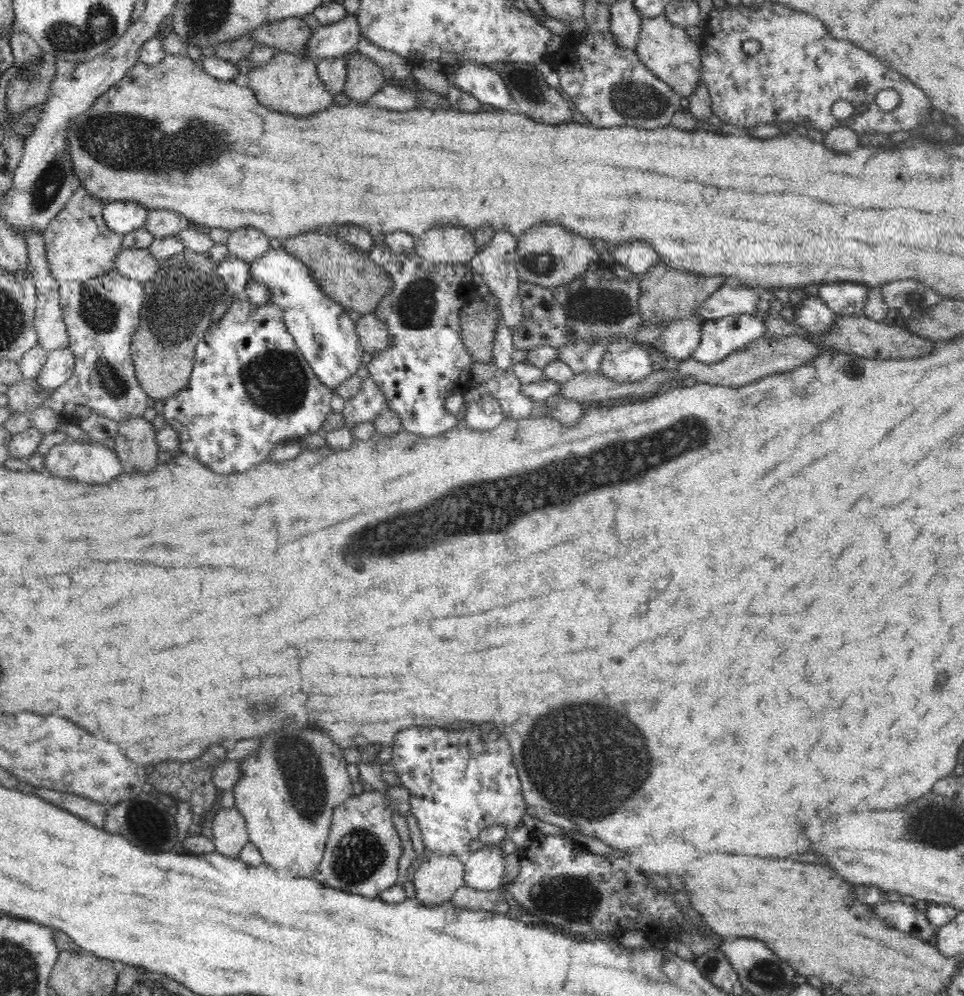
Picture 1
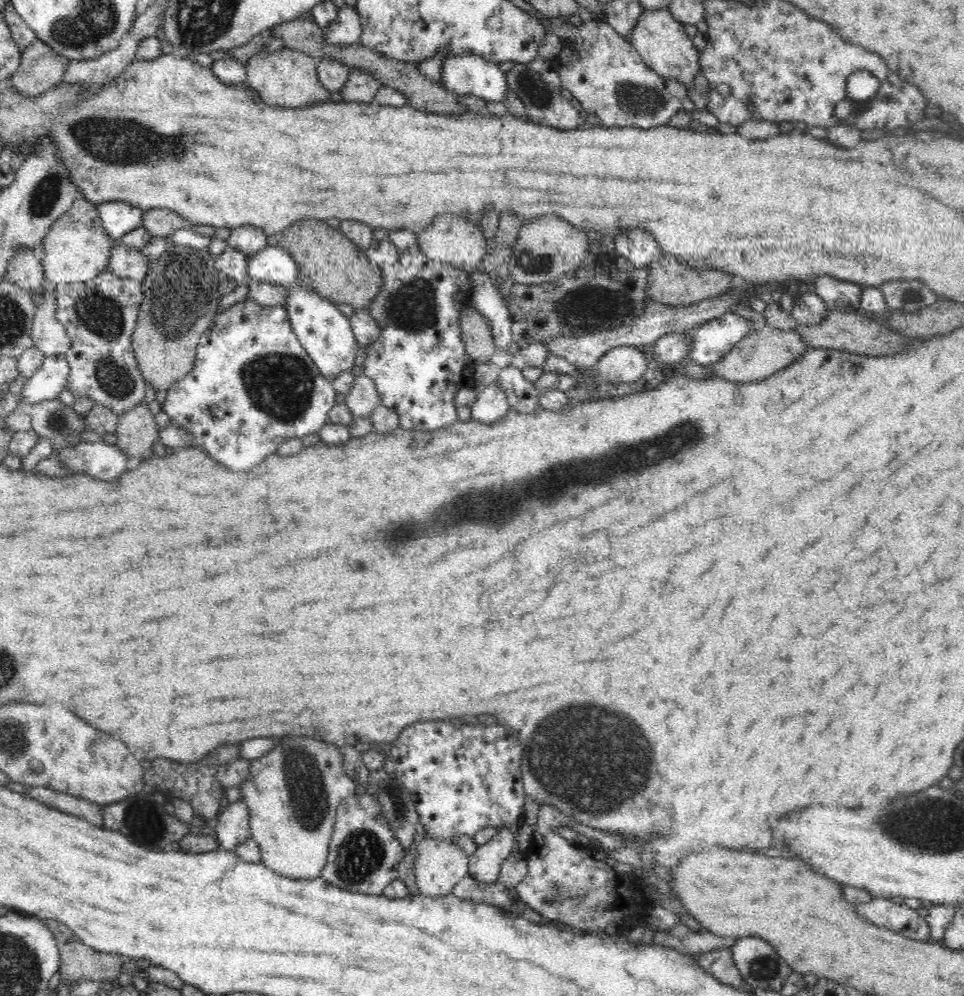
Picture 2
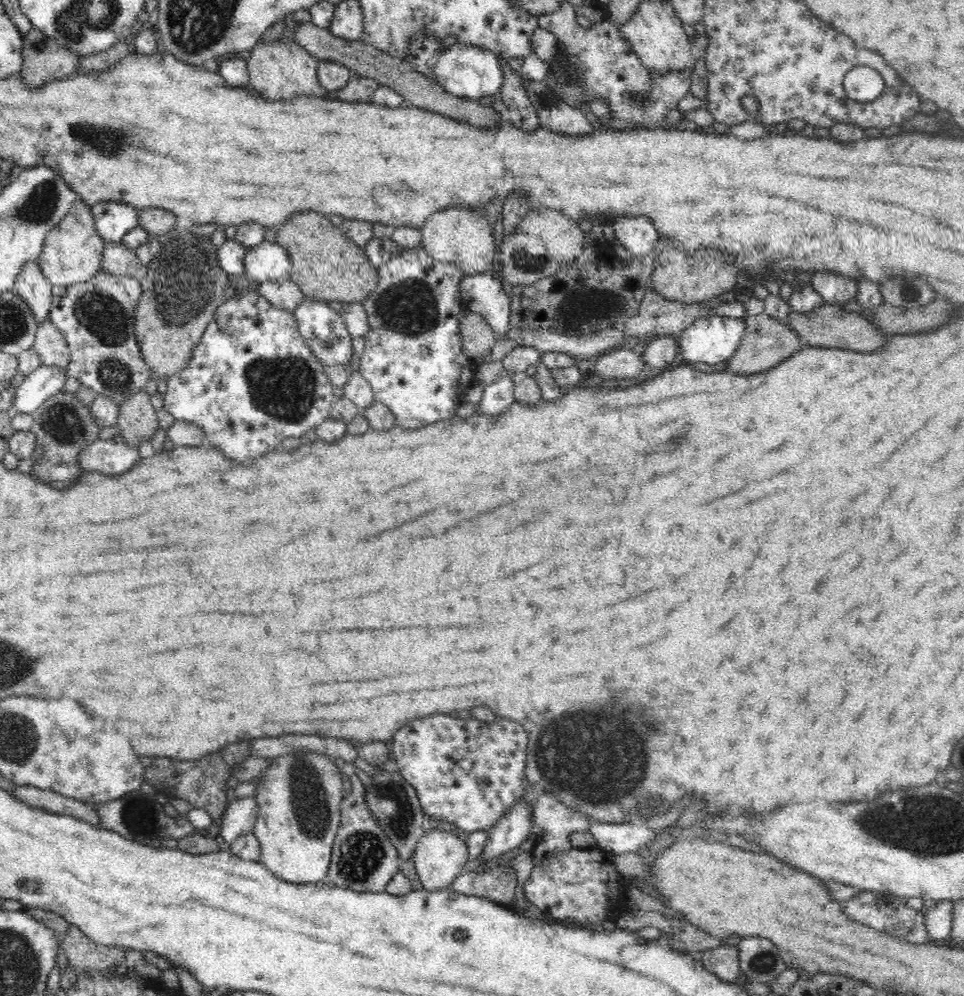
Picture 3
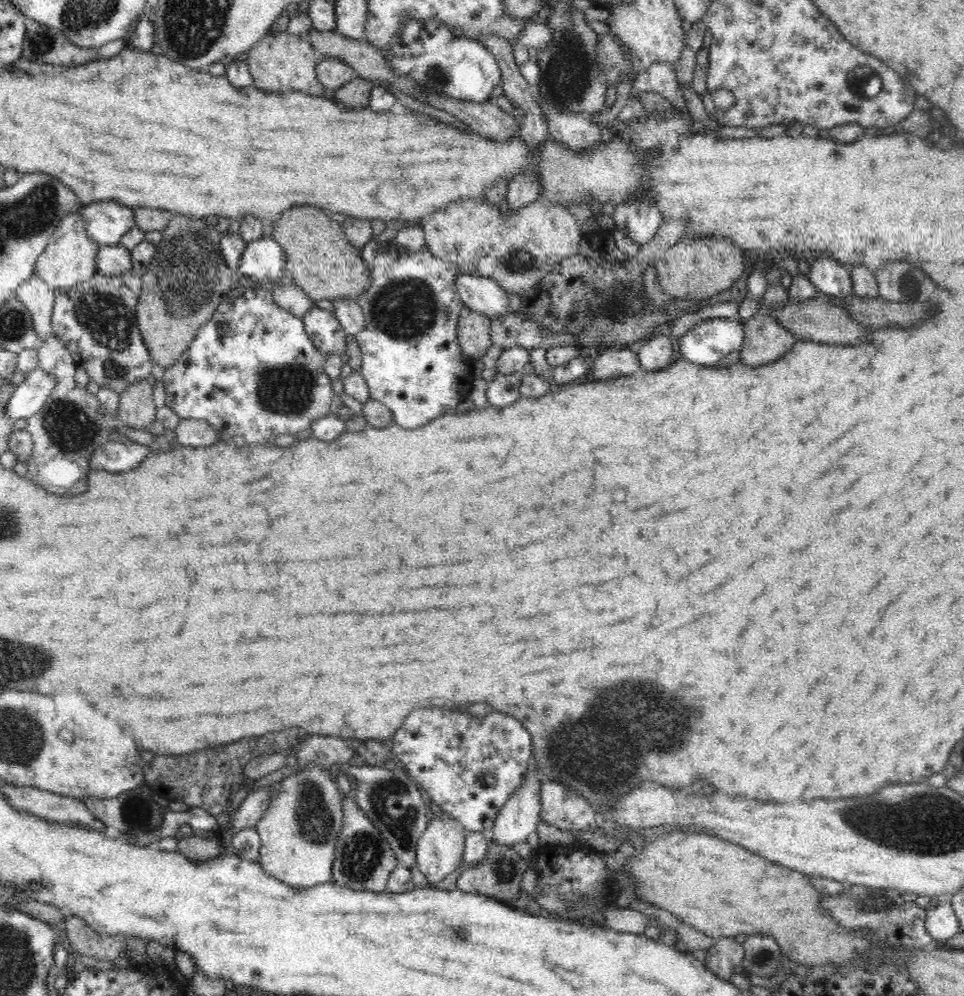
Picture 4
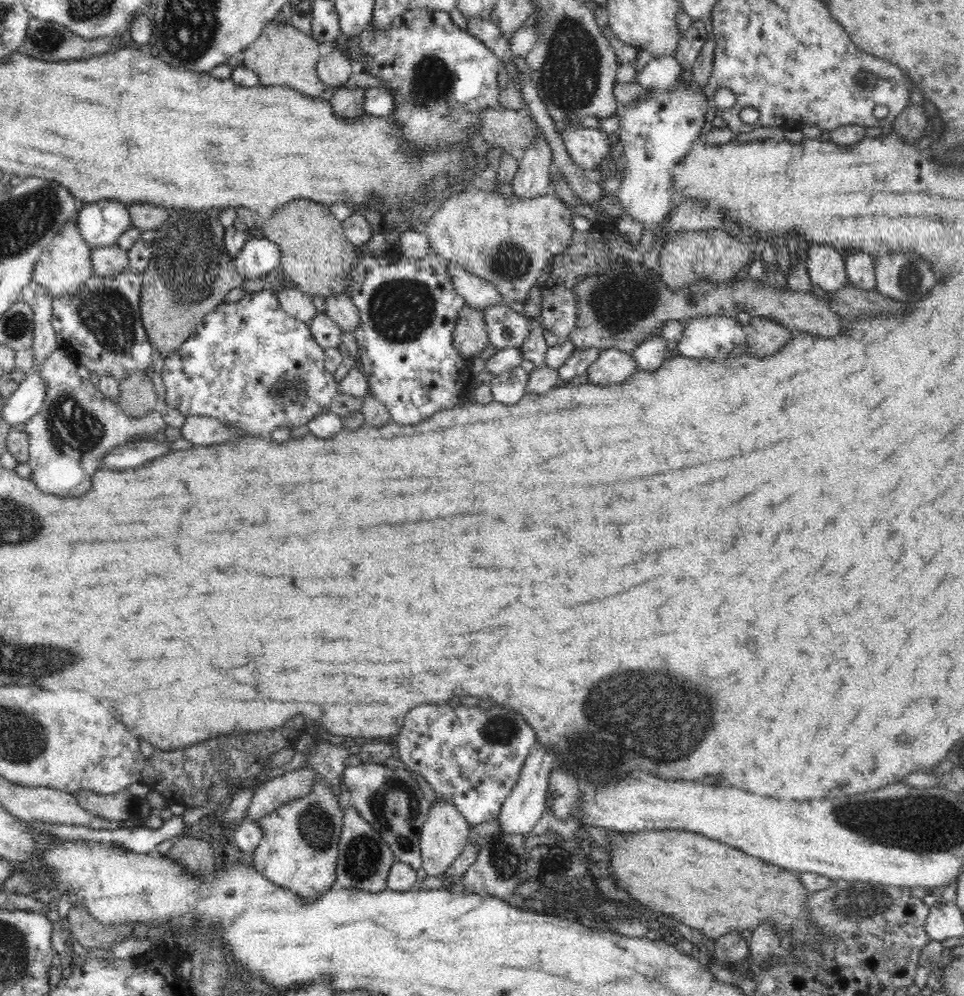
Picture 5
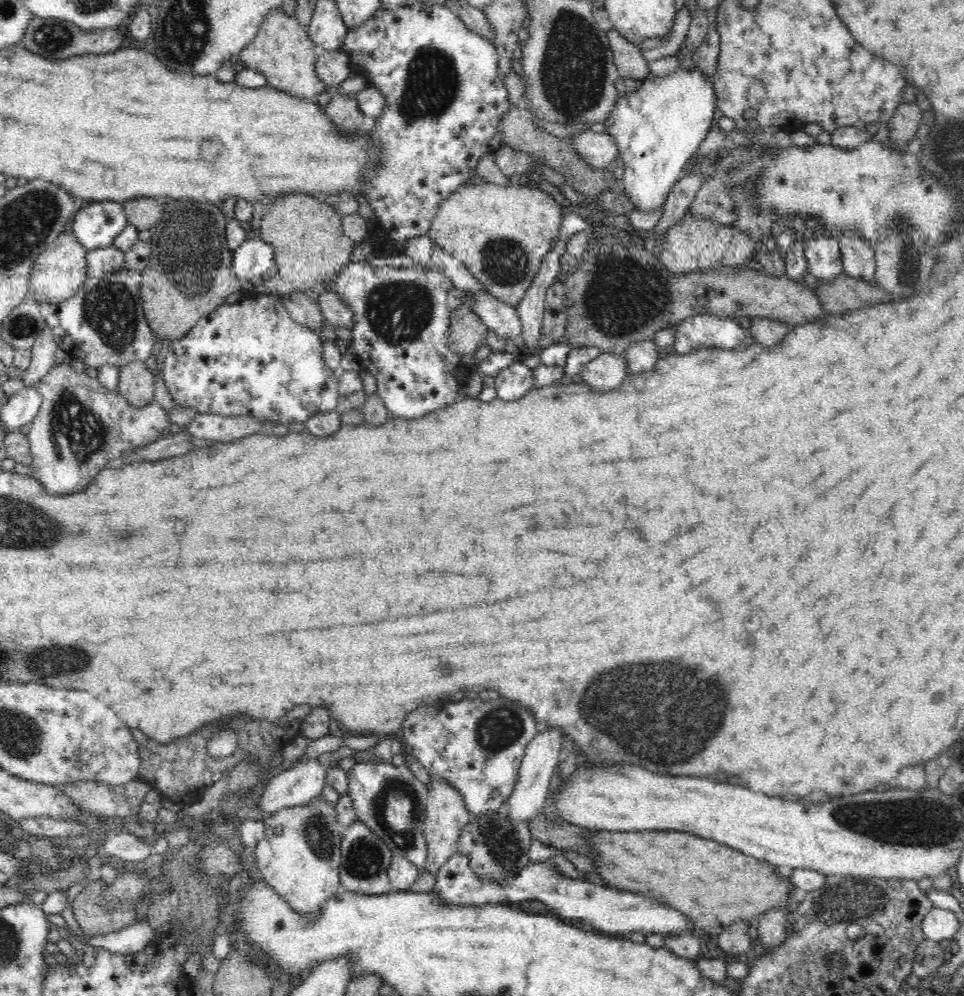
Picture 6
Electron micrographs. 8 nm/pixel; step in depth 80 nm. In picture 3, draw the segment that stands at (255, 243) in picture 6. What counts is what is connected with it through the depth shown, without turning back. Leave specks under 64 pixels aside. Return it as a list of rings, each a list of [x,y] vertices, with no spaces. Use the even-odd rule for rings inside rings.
[[[265,241],[247,250],[244,272],[250,283],[278,282],[289,278],[291,268],[288,251],[276,241]]]

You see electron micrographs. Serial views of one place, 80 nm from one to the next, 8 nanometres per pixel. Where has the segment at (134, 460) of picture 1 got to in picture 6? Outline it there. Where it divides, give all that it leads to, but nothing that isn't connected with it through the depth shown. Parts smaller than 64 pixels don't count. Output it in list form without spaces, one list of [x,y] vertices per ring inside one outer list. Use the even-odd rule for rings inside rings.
[[[152,362],[131,363],[120,369],[119,393],[130,406],[146,406],[154,400],[155,373]]]

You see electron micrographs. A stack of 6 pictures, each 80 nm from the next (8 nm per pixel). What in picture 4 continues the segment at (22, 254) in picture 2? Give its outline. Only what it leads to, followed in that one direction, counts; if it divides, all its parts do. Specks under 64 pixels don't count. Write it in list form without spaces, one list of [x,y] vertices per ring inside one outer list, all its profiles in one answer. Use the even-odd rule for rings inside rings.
[[[34,272],[15,290],[17,300],[29,310],[33,318],[33,327],[38,333],[38,340],[53,334],[52,313],[55,303],[56,290],[46,284]]]

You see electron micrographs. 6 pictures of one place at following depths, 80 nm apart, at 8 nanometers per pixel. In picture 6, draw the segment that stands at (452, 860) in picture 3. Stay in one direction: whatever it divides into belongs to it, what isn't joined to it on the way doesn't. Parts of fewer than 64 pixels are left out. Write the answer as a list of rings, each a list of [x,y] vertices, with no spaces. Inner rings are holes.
[[[432,778],[427,785],[428,798],[426,805],[426,818],[424,823],[424,836],[426,838],[426,848],[428,851],[425,862],[425,870],[432,874],[437,874],[438,870],[450,860],[456,852],[456,847],[462,828],[468,824],[471,818],[469,810],[466,808],[461,794],[444,778]]]

